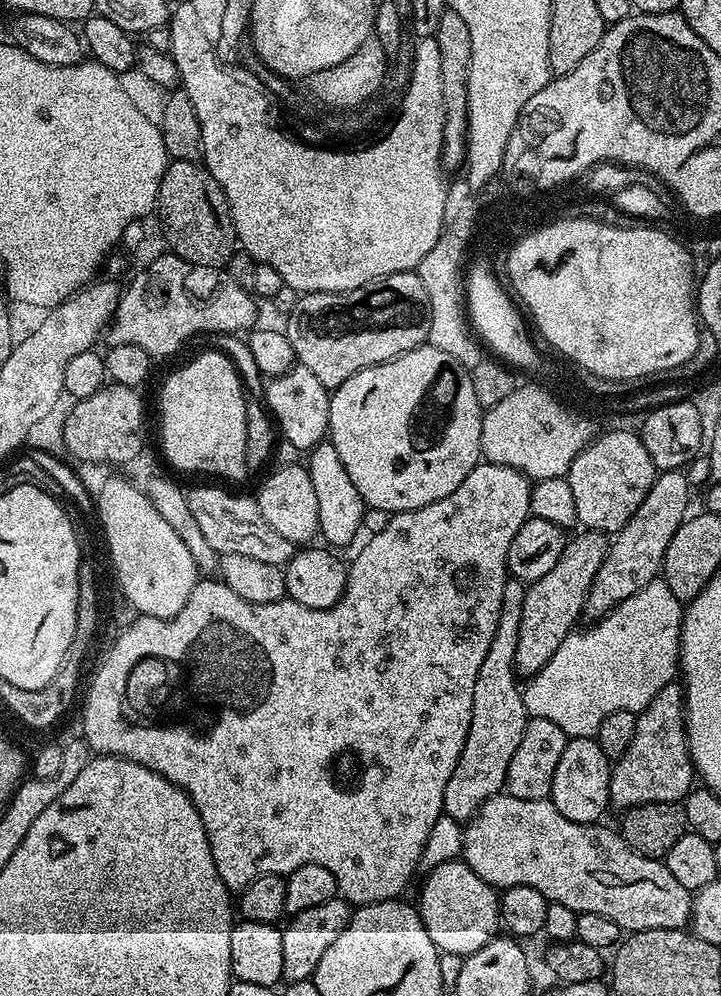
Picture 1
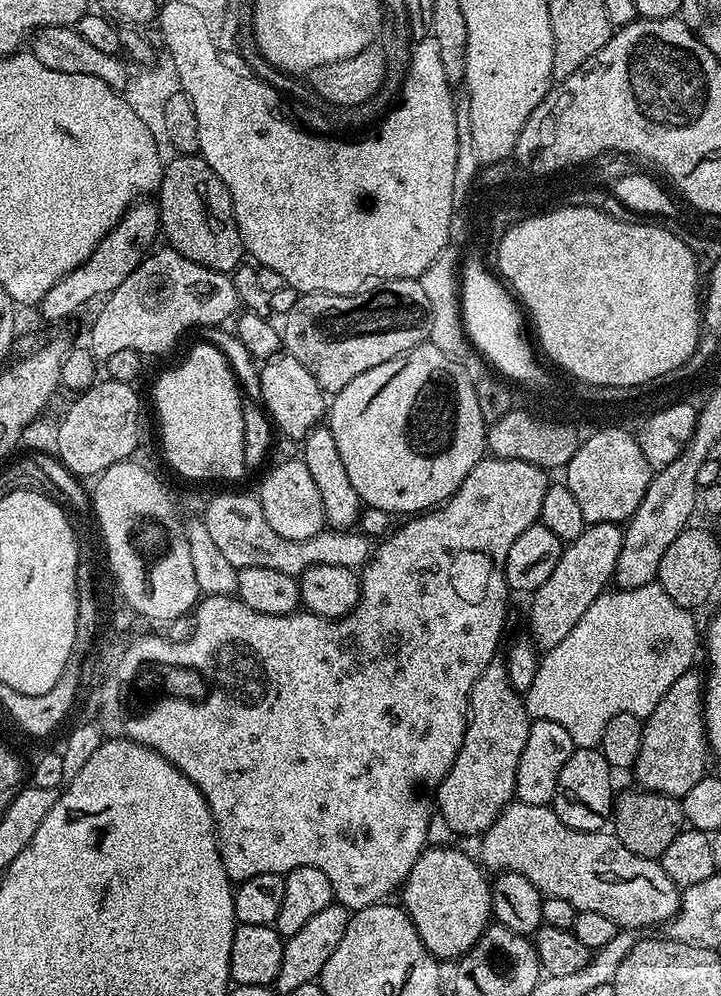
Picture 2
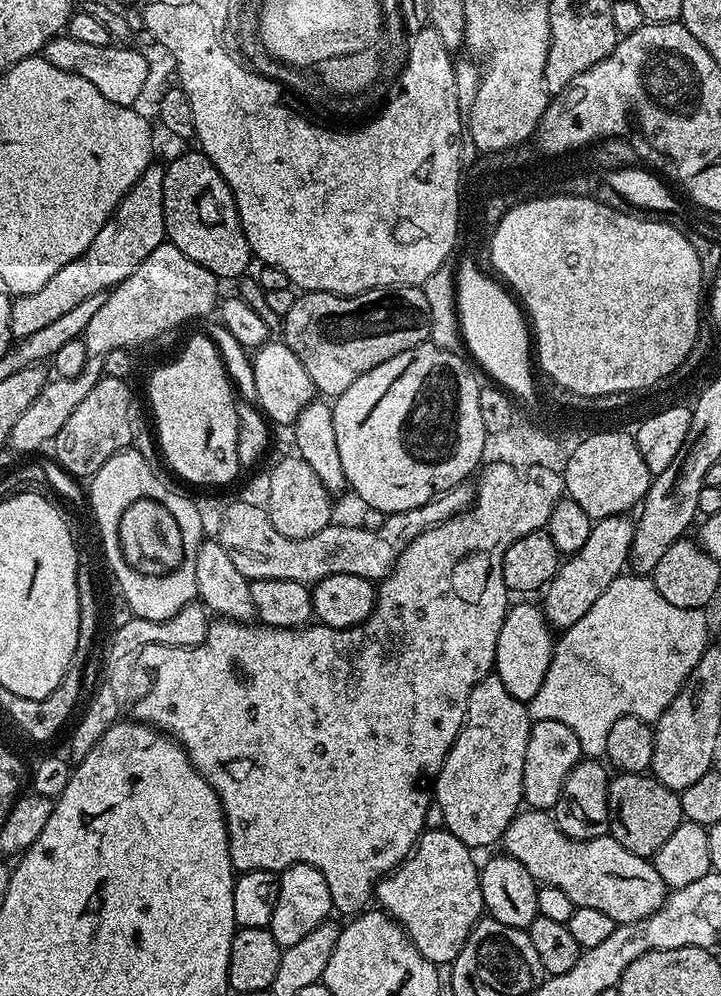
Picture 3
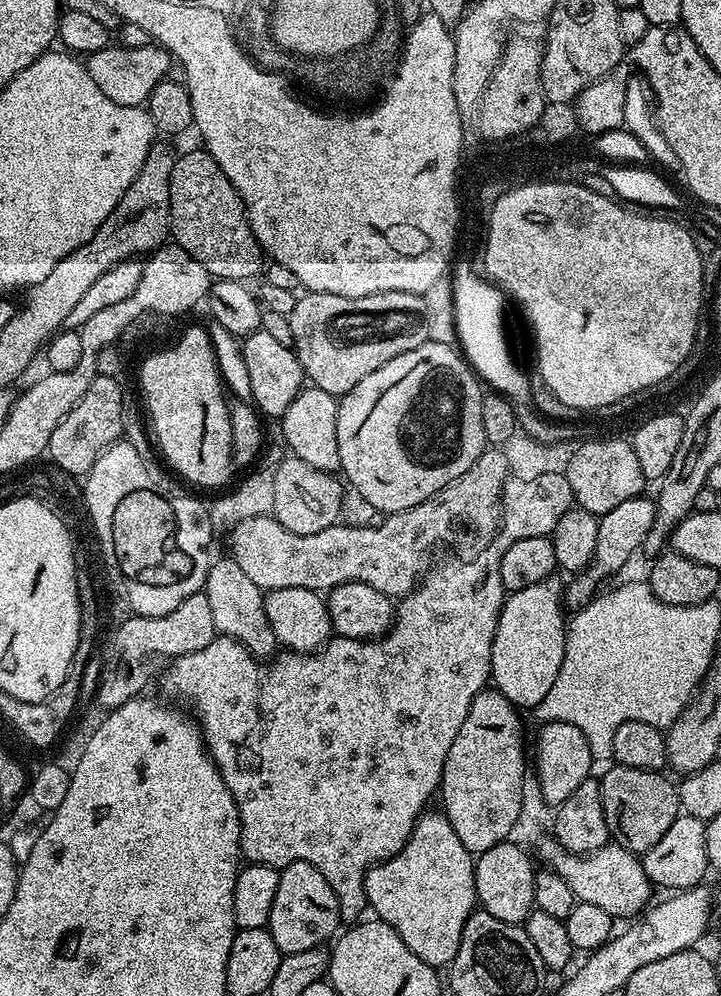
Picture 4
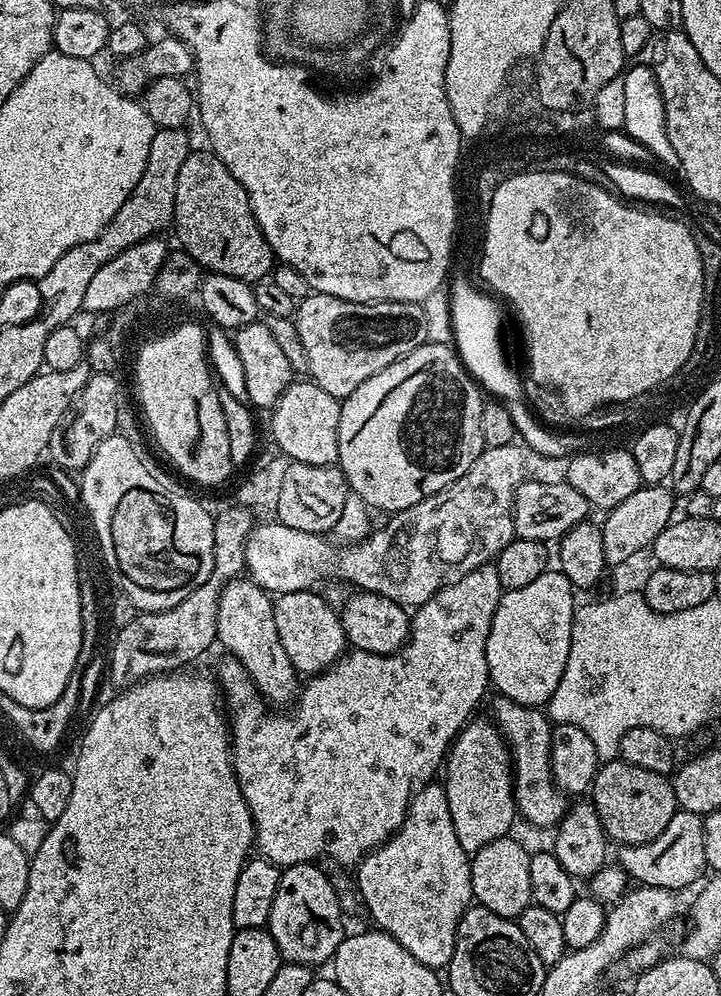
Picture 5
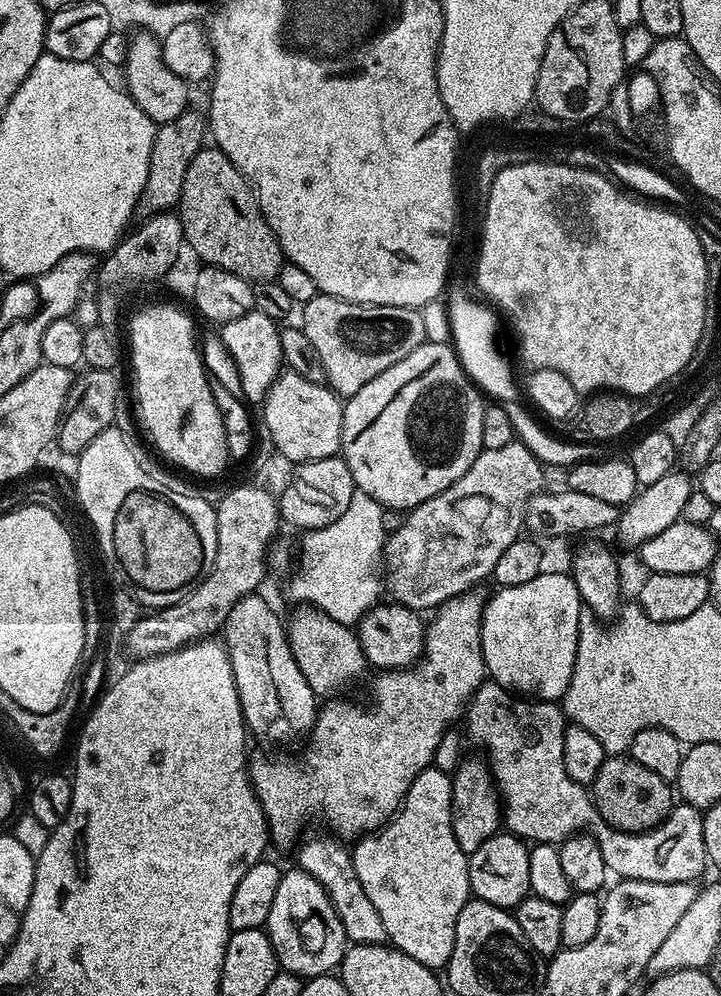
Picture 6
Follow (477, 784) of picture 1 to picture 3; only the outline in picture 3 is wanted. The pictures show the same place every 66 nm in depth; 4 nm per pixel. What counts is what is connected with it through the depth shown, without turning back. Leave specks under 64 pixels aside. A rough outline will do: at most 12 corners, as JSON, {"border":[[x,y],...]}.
{"border":[[495,674],[434,781],[444,827],[499,845],[533,723]]}

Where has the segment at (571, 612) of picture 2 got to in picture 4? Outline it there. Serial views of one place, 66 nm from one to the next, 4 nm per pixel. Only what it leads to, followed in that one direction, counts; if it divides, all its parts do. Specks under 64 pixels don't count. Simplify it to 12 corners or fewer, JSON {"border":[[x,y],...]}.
{"border":[[641,494],[599,517],[591,564],[563,589],[579,610],[643,549],[656,521]]}

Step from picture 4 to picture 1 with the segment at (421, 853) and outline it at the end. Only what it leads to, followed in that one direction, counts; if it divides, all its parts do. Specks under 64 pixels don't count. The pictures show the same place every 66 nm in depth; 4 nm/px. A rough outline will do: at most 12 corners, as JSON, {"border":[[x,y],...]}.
{"border":[[463,859],[423,877],[418,911],[441,953],[482,950],[500,898]]}

